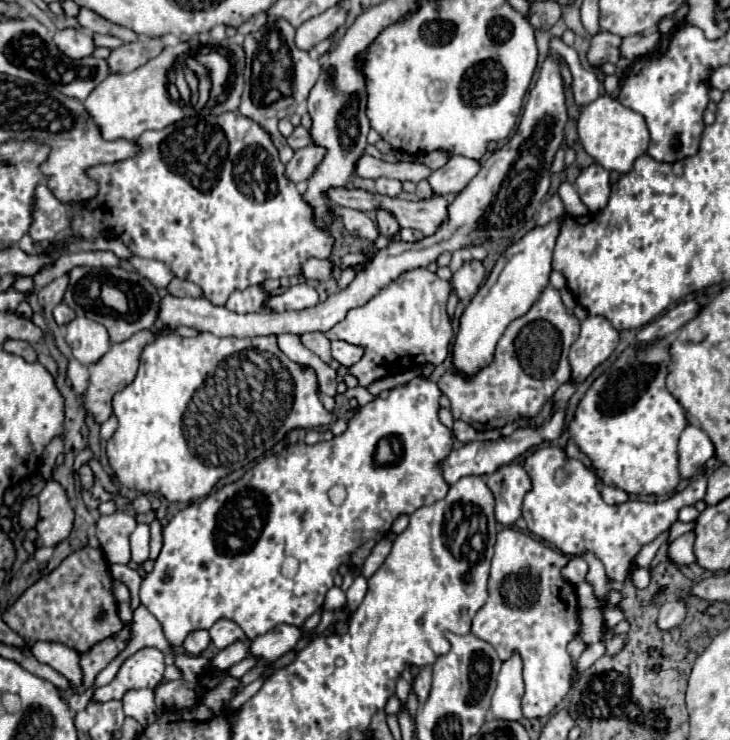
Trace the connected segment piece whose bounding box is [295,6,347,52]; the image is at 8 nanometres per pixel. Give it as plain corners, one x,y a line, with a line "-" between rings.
333,6
329,10
325,10
323,14
309,18
307,22
303,22
297,28
295,34
295,46
299,50
311,50
315,44
319,44
321,40
329,38
339,26
343,26
347,12
341,6

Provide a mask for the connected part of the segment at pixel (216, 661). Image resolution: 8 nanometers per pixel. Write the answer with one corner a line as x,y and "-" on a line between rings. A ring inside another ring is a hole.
249,640
231,644
229,648
221,650
221,652
213,658
213,668
215,668
215,670
227,670
229,666
233,666
233,664
241,662
241,660
243,660
243,658
247,658
247,654
249,654
249,652
247,652
247,648
249,648

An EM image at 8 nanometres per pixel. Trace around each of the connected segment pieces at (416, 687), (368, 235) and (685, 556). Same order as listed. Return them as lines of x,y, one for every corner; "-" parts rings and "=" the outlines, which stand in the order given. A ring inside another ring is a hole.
425,666
425,668
419,670
419,674
413,682
413,692
415,692
419,704
425,704
429,690
431,690
431,666
=
335,208
335,214
345,222
345,228
357,236
357,238
365,238
369,242
375,242
379,236
377,224
367,216
367,212
361,210
353,210
353,208
=
687,532
683,536
679,536
677,540
673,540
669,544
669,558
679,564
679,566
687,566
691,562
695,562
695,554
693,554
693,532

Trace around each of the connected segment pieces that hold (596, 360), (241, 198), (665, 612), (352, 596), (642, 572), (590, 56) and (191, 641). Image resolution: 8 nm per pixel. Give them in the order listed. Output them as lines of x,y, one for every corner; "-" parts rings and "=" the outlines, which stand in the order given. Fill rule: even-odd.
587,316
581,322
581,334
571,346
571,384
581,384
603,364
619,344
619,332
603,316
=
225,112
221,116
195,116
195,118
185,118
177,124
171,124
163,130
157,132
143,132
137,138
137,144
143,148
141,154
137,154
135,158
127,158
123,162
115,162
115,164
101,164
95,168
89,168
89,176
93,180
99,182
99,194
93,198
93,202
89,204
79,204
79,210
73,214
73,230
83,236
85,240
95,240
99,234
103,234
105,230
113,230
129,248
135,256
141,258
157,258
165,264
171,266
171,270
175,272
177,278
181,280
189,280
193,284
197,284
205,298
211,300
213,304
223,306
225,300
229,298
231,292
235,290
245,290
249,286
261,284
269,278
291,278
295,274
301,272
301,264
315,256
315,258
327,258
333,246
333,238
329,232
319,230
313,220
311,220
311,208
309,204
299,196
297,188
293,182
289,182
285,178
285,166
279,162
279,152
269,136
269,132
265,132
265,128
261,128
257,122
245,118
245,116
237,116
235,112
=
671,598
667,602
663,602
661,610
659,610
659,620
657,626
661,630
671,630
675,626
679,626
687,616
687,604
681,598
=
357,576
355,582
351,584
351,588
347,590
347,610
355,612
357,606
361,604
361,600
367,594
367,580
363,576
=
637,568
637,570
633,572
633,584
635,584
637,588
647,588
647,586
649,586
649,580
651,580
651,574
649,574
647,568
=
599,32
591,38
591,46
587,52
587,60
591,66
601,66
603,62
617,62
619,60
619,44
621,36
=
197,630
197,632
191,632
191,634
187,636
187,640
183,642
183,648
185,648
187,654
191,654
191,656
199,656
203,650
207,650
209,642
211,642
209,632
205,632
205,630

